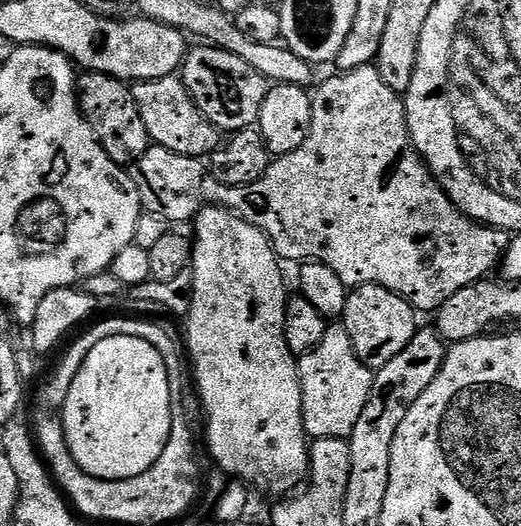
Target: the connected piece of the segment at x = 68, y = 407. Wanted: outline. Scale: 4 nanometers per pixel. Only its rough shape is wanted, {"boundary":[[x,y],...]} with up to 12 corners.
{"boundary":[[153,340],[88,351],[60,409],[105,481],[160,459],[176,409]]}

